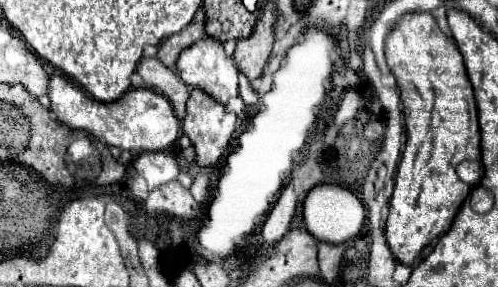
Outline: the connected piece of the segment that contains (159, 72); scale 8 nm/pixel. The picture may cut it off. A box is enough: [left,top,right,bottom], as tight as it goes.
[137,57,191,119]

